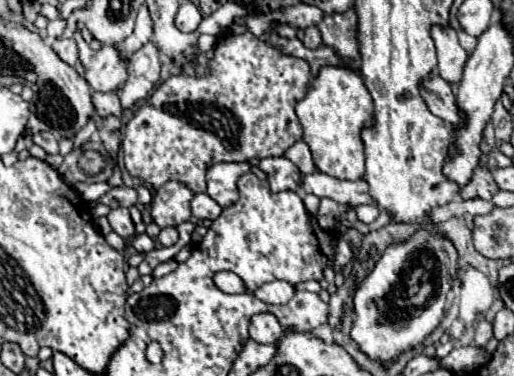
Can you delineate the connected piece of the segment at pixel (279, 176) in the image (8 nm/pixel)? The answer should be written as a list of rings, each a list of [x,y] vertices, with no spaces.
[[[286,157],[262,159],[260,169],[268,173],[268,183],[270,183],[270,189],[274,193],[276,191],[286,191],[286,189],[298,191],[302,175],[300,175],[298,167],[292,161],[288,161]]]

